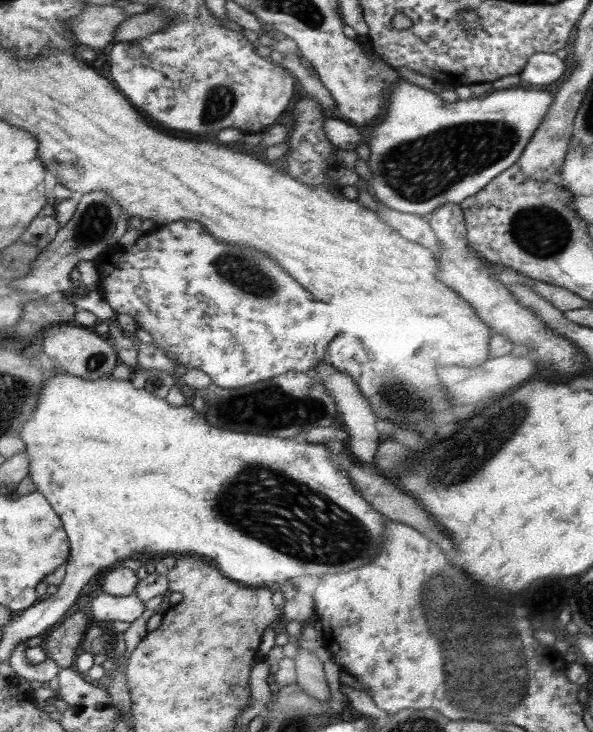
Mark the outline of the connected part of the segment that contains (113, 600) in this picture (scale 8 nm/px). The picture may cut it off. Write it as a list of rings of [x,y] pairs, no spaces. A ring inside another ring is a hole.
[[[103,592],[93,598],[89,616],[92,621],[122,620],[132,623],[146,610],[144,603],[135,593],[128,596],[110,596]]]

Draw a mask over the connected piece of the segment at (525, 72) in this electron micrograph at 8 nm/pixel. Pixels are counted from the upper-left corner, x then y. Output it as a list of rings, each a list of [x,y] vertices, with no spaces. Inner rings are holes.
[[[533,54],[519,72],[521,80],[530,84],[554,84],[565,73],[566,62],[555,54]]]

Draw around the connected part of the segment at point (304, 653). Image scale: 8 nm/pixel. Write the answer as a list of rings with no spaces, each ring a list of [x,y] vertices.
[[[300,647],[294,658],[296,663],[297,684],[312,698],[329,700],[330,687],[324,677],[322,662],[312,651]]]

